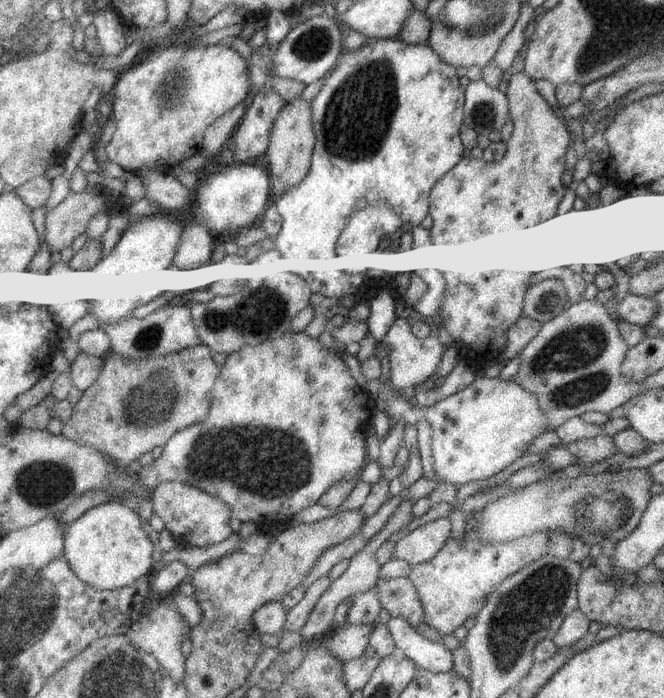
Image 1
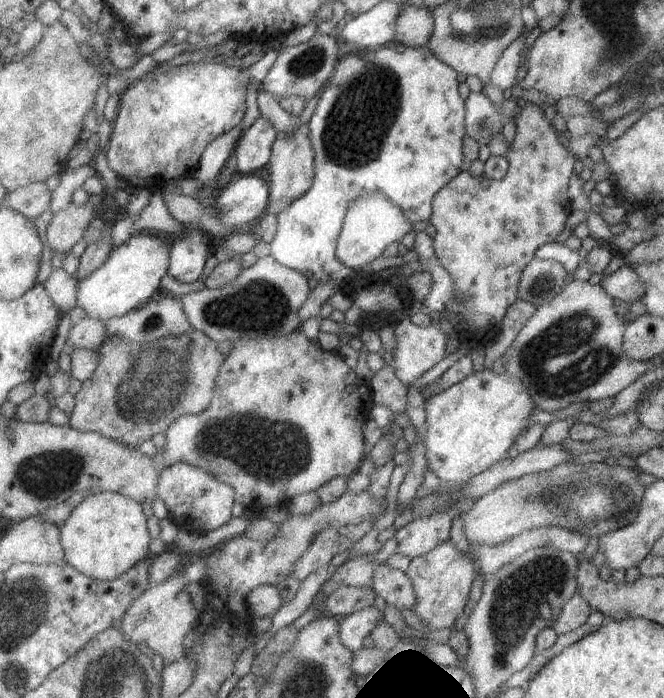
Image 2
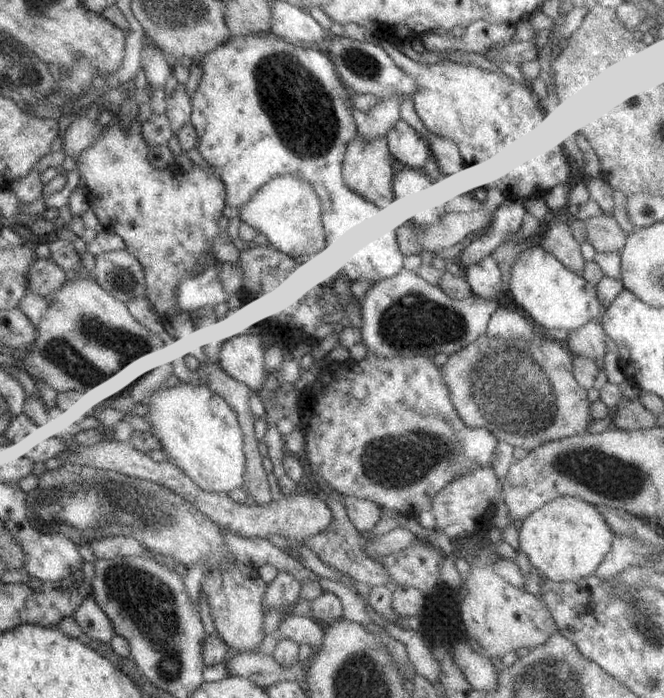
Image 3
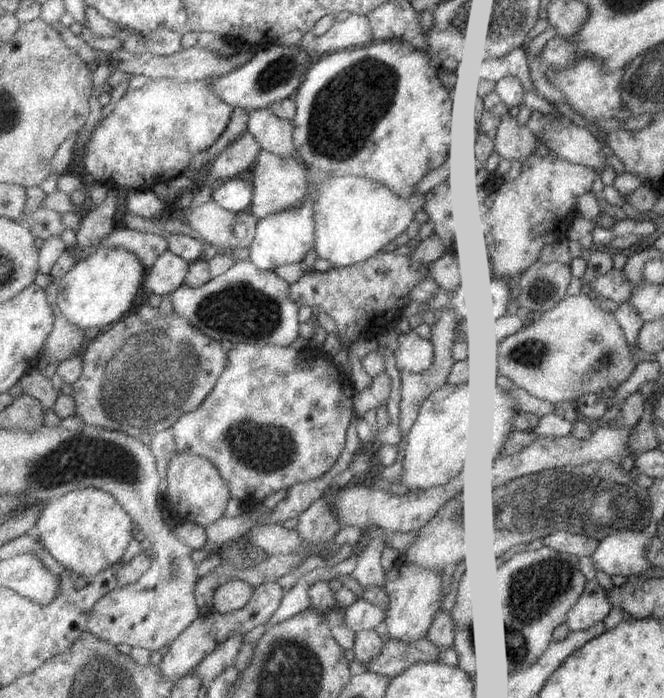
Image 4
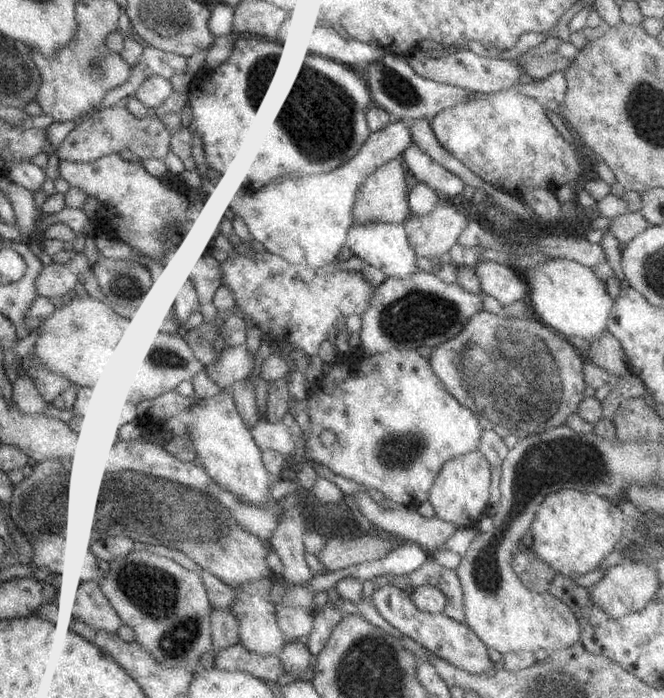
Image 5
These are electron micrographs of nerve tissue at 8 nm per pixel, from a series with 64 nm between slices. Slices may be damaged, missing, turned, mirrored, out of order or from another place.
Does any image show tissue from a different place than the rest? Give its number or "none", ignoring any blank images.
none

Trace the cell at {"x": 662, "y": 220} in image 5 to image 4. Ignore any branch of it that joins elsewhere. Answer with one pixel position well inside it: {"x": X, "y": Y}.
{"x": 11, "y": 200}

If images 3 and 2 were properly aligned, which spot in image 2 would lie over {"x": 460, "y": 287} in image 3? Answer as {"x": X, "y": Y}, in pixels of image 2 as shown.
{"x": 209, "y": 276}

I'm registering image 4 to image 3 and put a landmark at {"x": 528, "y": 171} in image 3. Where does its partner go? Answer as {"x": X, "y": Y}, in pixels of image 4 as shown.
{"x": 127, "y": 160}

